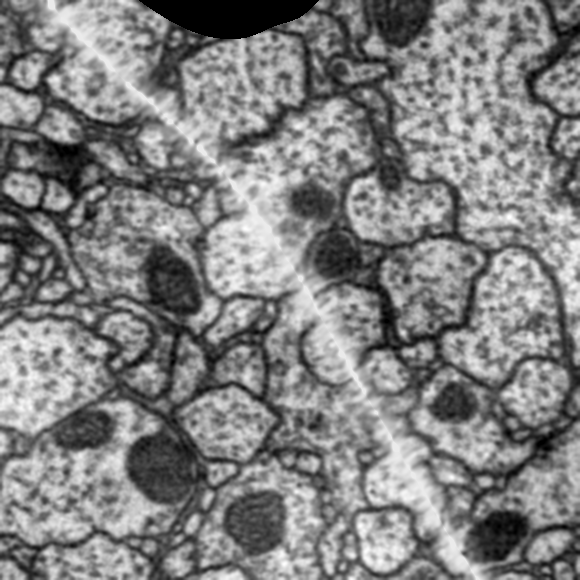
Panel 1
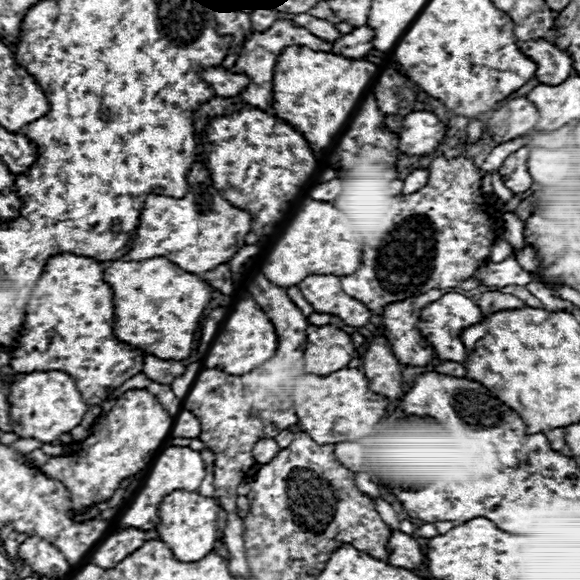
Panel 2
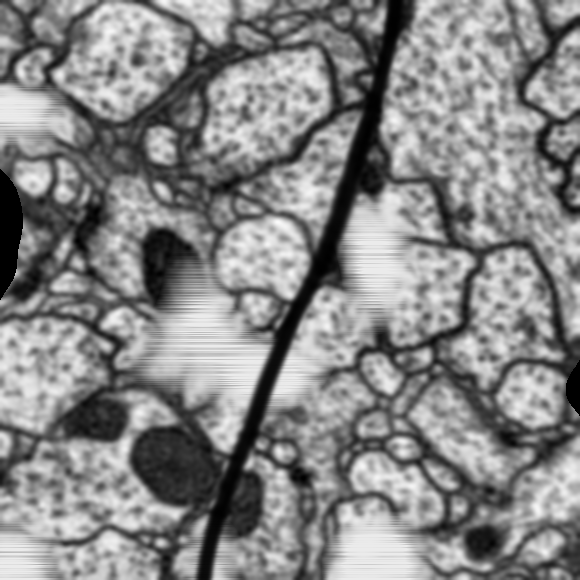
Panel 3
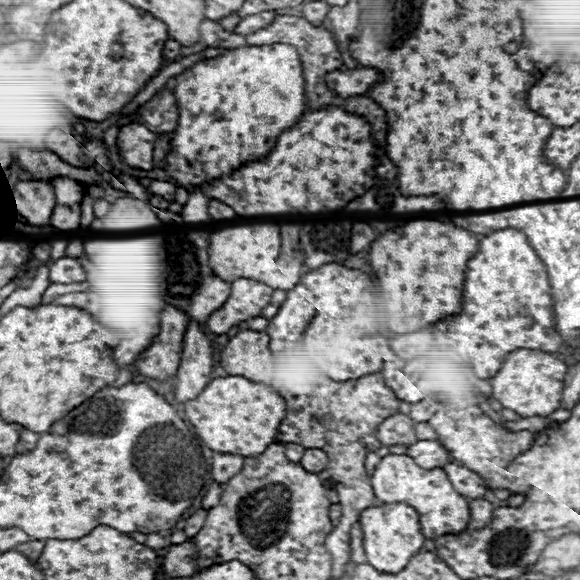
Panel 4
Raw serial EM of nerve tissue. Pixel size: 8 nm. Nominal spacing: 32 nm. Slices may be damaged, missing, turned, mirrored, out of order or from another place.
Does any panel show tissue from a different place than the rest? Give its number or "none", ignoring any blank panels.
none

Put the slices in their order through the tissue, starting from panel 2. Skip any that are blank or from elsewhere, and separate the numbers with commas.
2, 3, 4, 1

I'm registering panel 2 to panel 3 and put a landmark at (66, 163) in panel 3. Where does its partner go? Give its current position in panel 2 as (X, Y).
(517, 153)

